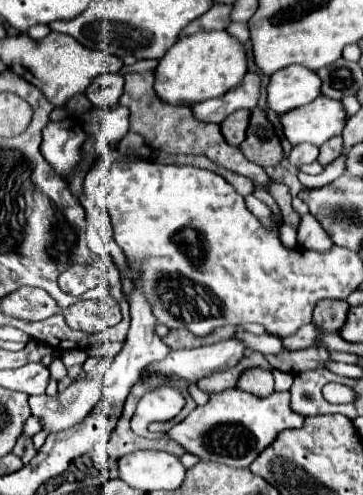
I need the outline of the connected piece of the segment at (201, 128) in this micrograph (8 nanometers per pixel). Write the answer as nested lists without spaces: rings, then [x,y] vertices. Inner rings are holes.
[[[154,71],[126,73],[124,79],[126,79],[126,85],[124,85],[124,95],[120,97],[120,103],[124,107],[128,107],[128,111],[130,111],[130,131],[142,135],[148,141],[152,151],[166,151],[166,153],[172,153],[172,155],[180,155],[180,153],[204,155],[210,161],[214,161],[216,165],[222,165],[222,167],[226,167],[226,169],[230,169],[238,175],[248,177],[254,183],[254,195],[262,203],[266,203],[272,213],[280,213],[276,201],[266,191],[266,187],[272,183],[272,177],[268,175],[268,171],[262,169],[260,165],[250,163],[240,153],[240,149],[230,147],[220,133],[220,125],[196,121],[190,107],[176,107],[176,105],[168,105],[168,103],[160,101],[156,91],[154,91]]]

